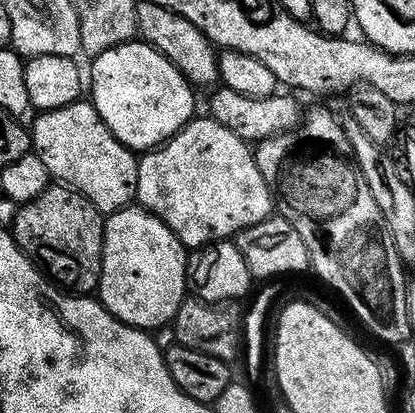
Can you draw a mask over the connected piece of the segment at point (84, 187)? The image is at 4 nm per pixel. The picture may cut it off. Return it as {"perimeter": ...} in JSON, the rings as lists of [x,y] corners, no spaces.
{"perimeter":[[[88,99],[34,115],[31,148],[43,158],[43,166],[47,166],[54,181],[81,192],[102,214],[128,208],[136,201],[138,157],[107,130]]]}

